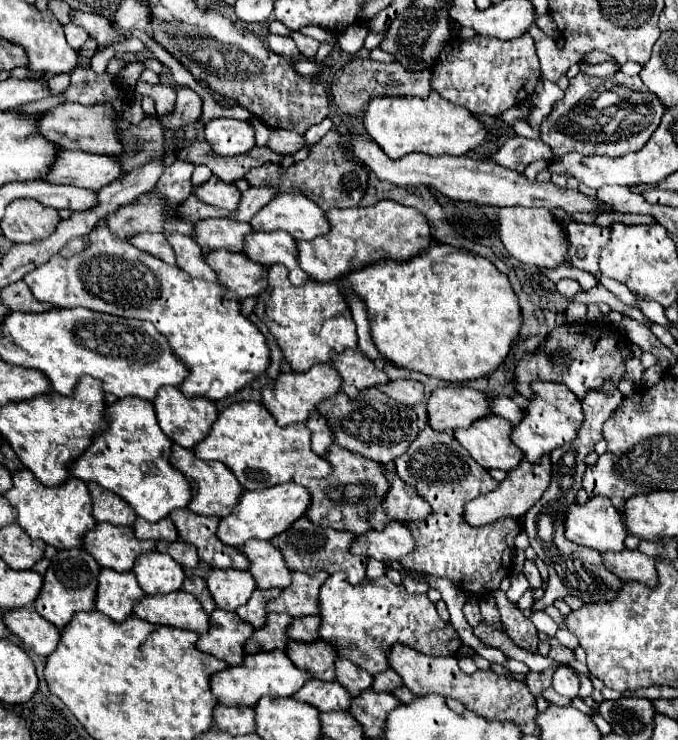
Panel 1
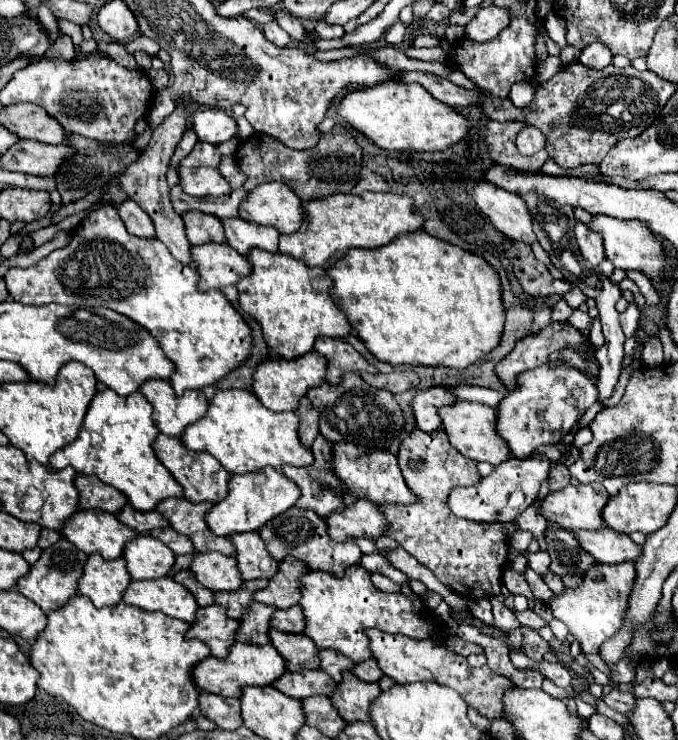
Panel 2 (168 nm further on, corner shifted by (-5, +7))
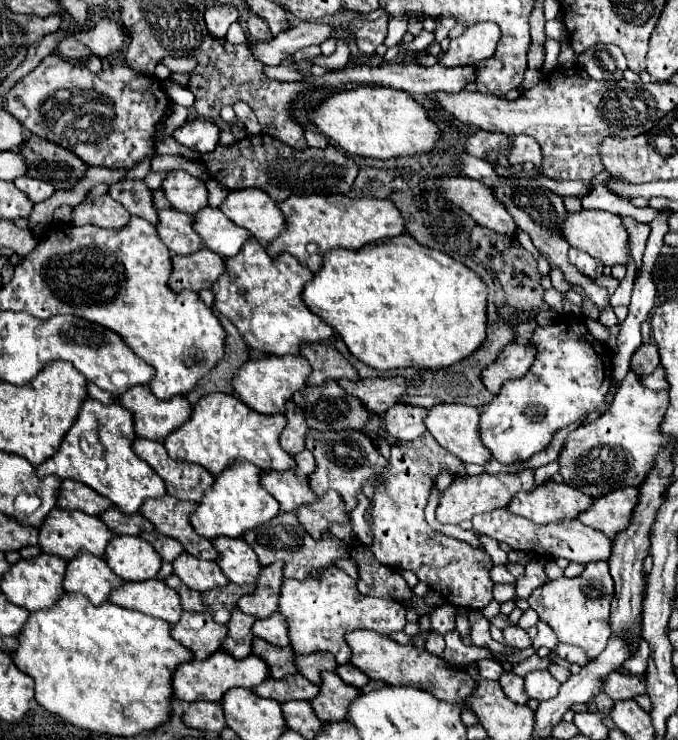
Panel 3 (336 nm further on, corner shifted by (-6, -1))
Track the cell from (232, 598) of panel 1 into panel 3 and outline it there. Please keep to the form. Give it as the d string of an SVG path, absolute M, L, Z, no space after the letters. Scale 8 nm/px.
M187 552L177 556L177 560L173 560L173 572L191 590L197 590L197 592L205 592L205 590L213 590L229 584L229 580L225 578L225 574L215 562L189 556Z

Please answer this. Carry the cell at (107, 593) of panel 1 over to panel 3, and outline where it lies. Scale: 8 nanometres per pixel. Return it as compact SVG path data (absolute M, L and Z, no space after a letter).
M79 552L67 562L63 590L79 592L95 606L107 602L111 590L119 588L121 584L123 580L107 568L107 562L103 558L89 556L89 552Z

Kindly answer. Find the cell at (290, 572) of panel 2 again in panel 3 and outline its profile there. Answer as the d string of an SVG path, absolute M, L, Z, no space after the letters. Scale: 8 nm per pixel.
M277 560L261 568L261 576L257 578L257 588L253 594L243 596L237 602L237 608L255 618L267 618L277 612L277 598L283 580L283 562Z

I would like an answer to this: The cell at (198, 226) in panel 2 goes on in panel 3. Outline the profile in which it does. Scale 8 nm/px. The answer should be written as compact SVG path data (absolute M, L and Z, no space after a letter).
M161 210L157 222L157 236L169 248L171 254L193 254L203 242L193 230L193 218L177 210Z

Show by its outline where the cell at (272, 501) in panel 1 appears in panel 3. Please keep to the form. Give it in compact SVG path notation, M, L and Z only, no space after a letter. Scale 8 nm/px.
M235 460L225 472L215 476L213 486L201 498L197 510L189 516L191 526L205 538L213 540L215 536L231 536L241 538L245 530L255 528L255 524L263 524L277 516L279 512L277 500L259 486L259 468L249 464L247 460Z

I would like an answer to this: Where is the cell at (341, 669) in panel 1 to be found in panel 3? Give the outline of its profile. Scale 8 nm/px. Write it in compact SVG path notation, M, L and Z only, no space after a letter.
M313 652L309 656L295 656L297 660L297 670L301 676L305 676L309 682L319 684L319 672L323 670L335 670L337 662L333 654L329 652Z

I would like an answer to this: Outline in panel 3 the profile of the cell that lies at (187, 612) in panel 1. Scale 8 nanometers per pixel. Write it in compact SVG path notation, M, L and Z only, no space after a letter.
M155 578L143 582L123 582L121 588L111 592L109 602L167 620L169 624L175 624L183 612L177 592Z

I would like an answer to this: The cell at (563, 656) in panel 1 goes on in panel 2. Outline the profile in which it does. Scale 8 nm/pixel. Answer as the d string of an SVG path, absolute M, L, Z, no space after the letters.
M532 609L523 612L514 611L516 618L522 626L528 626L534 630L538 630L548 624L537 615Z

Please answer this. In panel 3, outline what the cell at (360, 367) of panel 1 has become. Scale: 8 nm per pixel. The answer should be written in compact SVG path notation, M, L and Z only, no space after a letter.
M315 342L315 344L303 344L301 356L305 356L311 364L311 376L307 380L309 386L323 386L327 378L341 380L357 380L355 368L329 344L329 342Z

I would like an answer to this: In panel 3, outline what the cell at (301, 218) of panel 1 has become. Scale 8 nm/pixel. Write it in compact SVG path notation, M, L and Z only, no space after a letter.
M245 188L245 192L229 192L219 210L237 226L249 230L261 244L269 244L285 230L285 218L265 192Z

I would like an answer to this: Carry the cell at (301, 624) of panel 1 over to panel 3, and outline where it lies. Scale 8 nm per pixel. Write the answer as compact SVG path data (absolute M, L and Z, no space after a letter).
M273 614L269 618L257 620L253 624L253 636L255 638L263 638L265 642L285 648L289 646L289 638L287 638L287 622L281 614Z

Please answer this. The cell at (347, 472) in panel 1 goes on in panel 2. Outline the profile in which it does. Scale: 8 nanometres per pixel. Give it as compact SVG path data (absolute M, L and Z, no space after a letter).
M318 436L312 444L312 452L316 456L314 464L312 466L306 466L306 468L290 468L290 466L284 466L282 468L282 474L288 476L290 480L294 480L302 492L300 500L296 502L298 508L308 508L308 510L314 510L318 516L326 518L330 516L332 512L342 512L346 508L346 502L344 502L344 490L346 490L346 484L332 472L332 442L326 440L324 436Z

